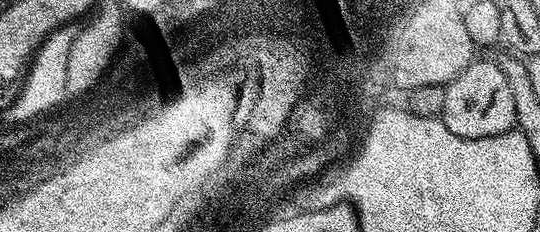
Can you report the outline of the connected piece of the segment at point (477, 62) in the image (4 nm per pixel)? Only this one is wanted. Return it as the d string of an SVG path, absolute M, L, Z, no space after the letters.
M474 59L450 84L445 85L445 93L447 106L443 106L440 120L451 134L459 134L459 138L487 138L514 131L517 122L515 98L511 98L507 74L503 74L492 59Z

